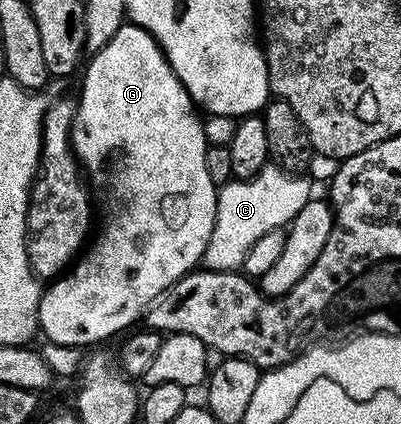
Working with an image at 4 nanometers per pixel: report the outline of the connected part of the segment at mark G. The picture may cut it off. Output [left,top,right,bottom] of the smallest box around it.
[38,22,218,348]

